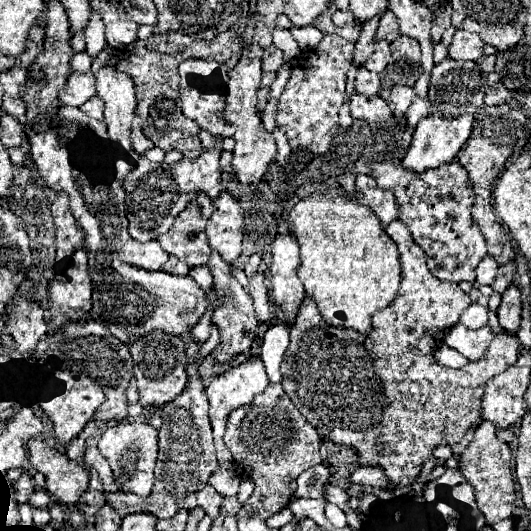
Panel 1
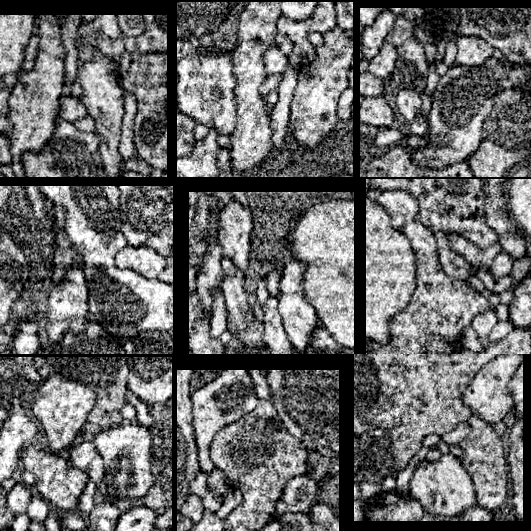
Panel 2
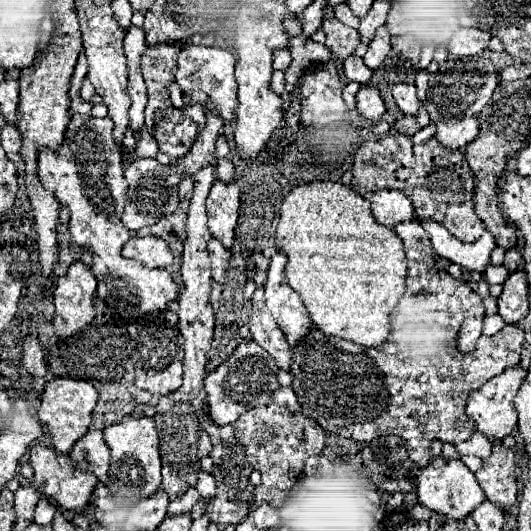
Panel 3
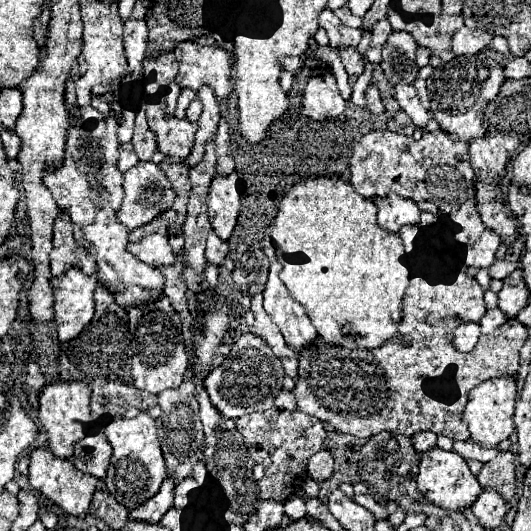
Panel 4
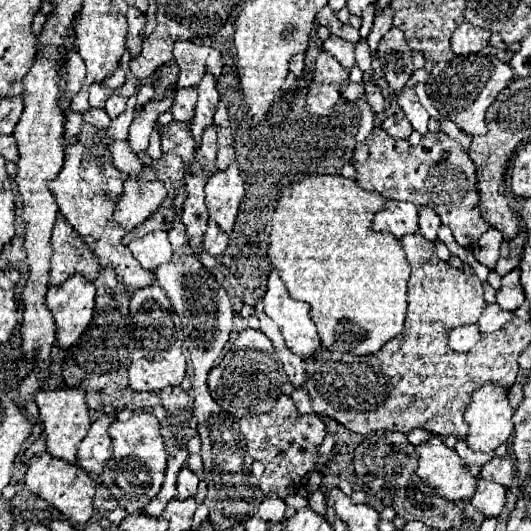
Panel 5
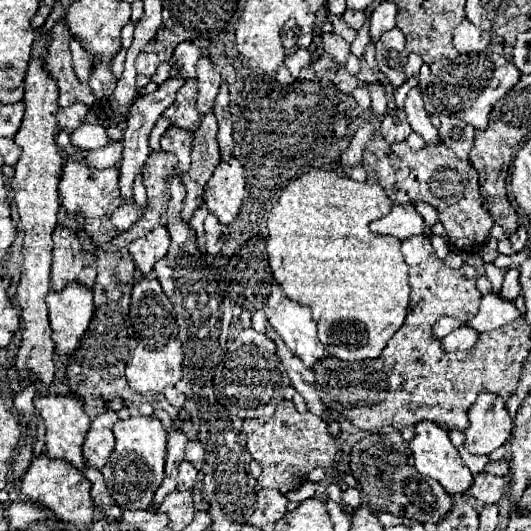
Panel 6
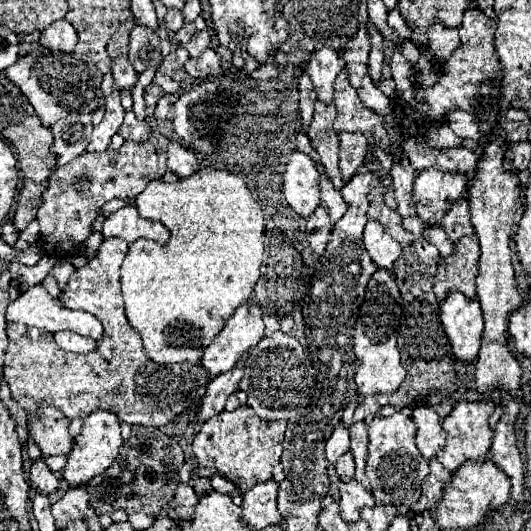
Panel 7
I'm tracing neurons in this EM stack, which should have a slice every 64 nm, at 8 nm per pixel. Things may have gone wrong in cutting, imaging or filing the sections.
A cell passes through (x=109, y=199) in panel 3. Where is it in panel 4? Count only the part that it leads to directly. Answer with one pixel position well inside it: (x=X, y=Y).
(x=89, y=185)

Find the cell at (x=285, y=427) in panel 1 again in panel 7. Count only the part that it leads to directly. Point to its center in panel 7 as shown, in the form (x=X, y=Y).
(x=242, y=447)

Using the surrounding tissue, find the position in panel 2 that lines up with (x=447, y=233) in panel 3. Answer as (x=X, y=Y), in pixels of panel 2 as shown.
(x=458, y=234)

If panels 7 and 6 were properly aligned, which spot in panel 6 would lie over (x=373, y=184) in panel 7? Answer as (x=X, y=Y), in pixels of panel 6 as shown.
(x=157, y=184)

